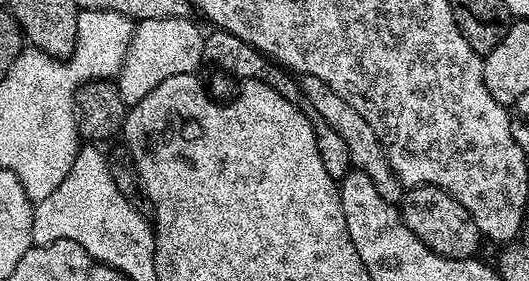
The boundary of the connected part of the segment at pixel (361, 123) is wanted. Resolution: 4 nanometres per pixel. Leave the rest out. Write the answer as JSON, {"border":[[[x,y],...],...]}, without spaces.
{"border":[[[306,76],[303,80],[305,97],[311,102],[311,106],[315,106],[315,110],[319,110],[319,114],[323,114],[323,122],[327,122],[327,126],[331,126],[331,130],[336,130],[343,142],[347,142],[347,150],[351,154],[351,165],[356,171],[367,174],[367,178],[371,178],[371,182],[375,182],[375,190],[379,190],[380,196],[389,204],[400,205],[401,197],[405,195],[406,185],[394,174],[393,168],[387,162],[383,146],[379,142],[379,138],[375,138],[375,130],[371,130],[371,125],[367,123],[367,118],[363,118],[363,114],[359,114],[359,110],[355,110],[355,106],[349,105],[339,94],[335,94],[335,90],[331,90],[331,86],[327,86],[327,82],[319,82],[319,78],[314,76]]]}

